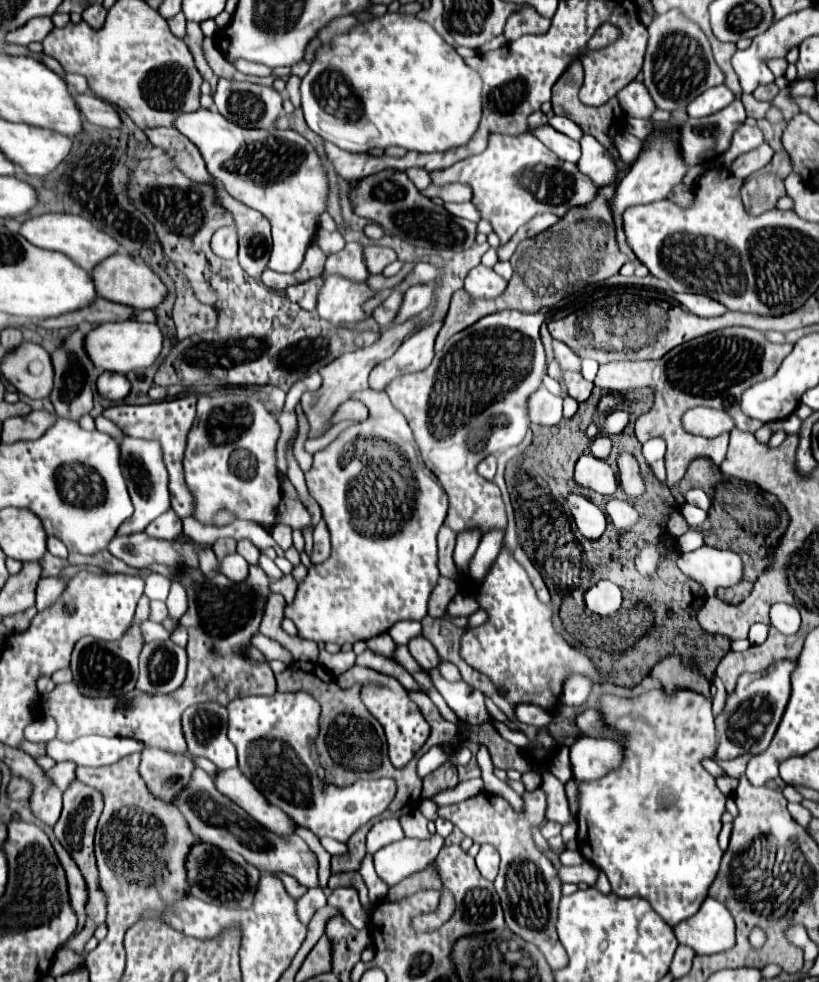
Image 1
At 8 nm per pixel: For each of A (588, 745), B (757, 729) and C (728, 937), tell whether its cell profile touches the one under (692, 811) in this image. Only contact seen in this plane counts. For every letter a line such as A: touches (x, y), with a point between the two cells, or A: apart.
A: touches (612, 770)
B: touches (715, 736)
C: touches (694, 914)

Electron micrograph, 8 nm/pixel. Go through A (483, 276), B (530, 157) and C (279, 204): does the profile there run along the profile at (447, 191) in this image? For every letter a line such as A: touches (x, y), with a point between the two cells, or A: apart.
A: apart
B: touches (458, 182)
C: apart

